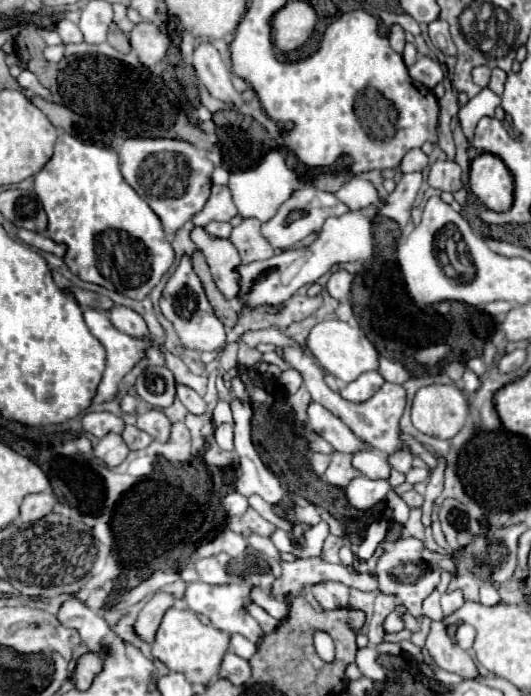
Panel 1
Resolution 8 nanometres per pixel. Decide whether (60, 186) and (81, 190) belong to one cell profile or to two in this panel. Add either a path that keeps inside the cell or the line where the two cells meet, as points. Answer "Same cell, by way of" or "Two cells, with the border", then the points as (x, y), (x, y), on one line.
Same cell, by way of (70, 187)

